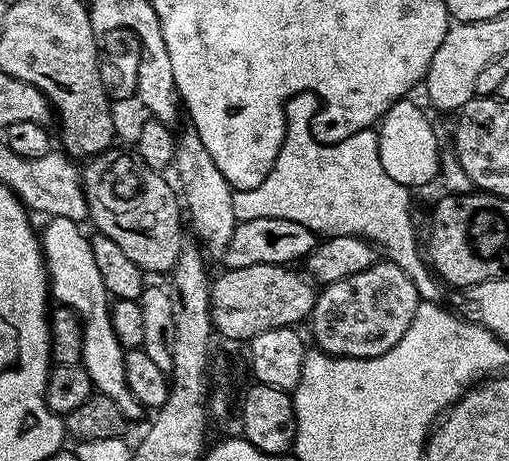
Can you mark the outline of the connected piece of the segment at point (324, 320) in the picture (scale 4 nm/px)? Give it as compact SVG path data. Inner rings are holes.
M379 261L372 265L372 269L356 273L356 277L344 277L335 283L325 284L317 292L308 326L314 330L317 350L328 355L340 355L343 359L375 359L388 353L388 349L404 337L408 325L412 325L419 302L416 285L412 285L404 269L389 261Z

